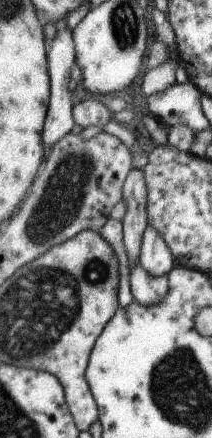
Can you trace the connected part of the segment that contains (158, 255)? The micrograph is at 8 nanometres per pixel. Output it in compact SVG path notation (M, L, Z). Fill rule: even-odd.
M146 226L141 235L138 263L153 276L161 276L172 270L172 255L166 242L150 226Z

